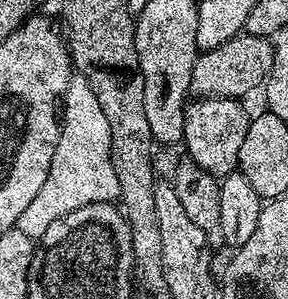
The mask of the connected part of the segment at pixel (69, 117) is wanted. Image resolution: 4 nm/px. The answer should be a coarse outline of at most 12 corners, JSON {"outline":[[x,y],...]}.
{"outline":[[85,77],[62,96],[48,177],[17,226],[114,203],[108,117]]}

